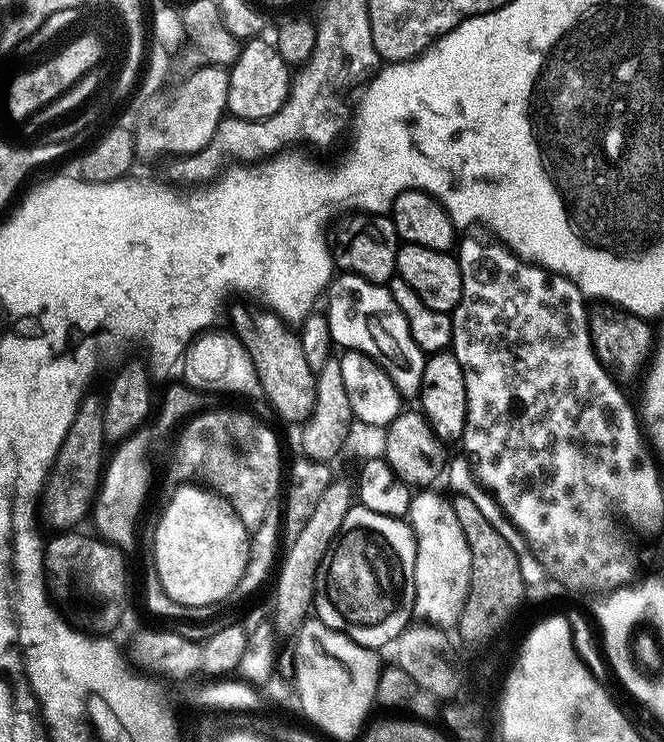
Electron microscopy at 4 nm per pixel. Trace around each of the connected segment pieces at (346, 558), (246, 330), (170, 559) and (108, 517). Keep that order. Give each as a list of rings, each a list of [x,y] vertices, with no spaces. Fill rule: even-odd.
[[[377,531],[376,534],[352,532],[342,542],[350,542],[354,548],[338,548],[332,564],[332,580],[338,588],[332,588],[332,594],[336,602],[346,608],[346,616],[352,622],[348,637],[362,646],[379,650],[396,637],[397,630],[413,623],[414,604],[408,604],[408,596],[414,596],[414,592],[408,592],[408,588],[414,588],[414,572],[404,568],[400,552],[392,548],[392,540],[384,536],[384,531]],[[356,594],[358,608],[354,604]]]
[[[236,304],[232,308],[231,331],[241,340],[242,346],[249,352],[249,356],[255,362],[260,388],[266,390],[266,401],[284,420],[299,425],[308,419],[309,414],[314,410],[316,401],[316,373],[310,370],[306,363],[306,350],[302,350],[302,342],[295,331],[291,332],[289,325],[277,312],[273,312],[267,306],[251,308],[248,304]]]
[[[199,483],[196,484],[182,485],[181,488],[169,498],[168,504],[165,503],[163,505],[163,512],[161,513],[160,521],[157,524],[153,554],[155,556],[158,578],[160,579],[159,587],[164,589],[170,598],[174,599],[175,602],[180,603],[182,606],[216,606],[218,605],[217,603],[219,600],[224,600],[228,595],[233,595],[233,593],[237,591],[239,580],[242,578],[243,572],[247,568],[250,532],[249,529],[242,526],[242,522],[238,518],[238,514],[228,505],[228,501],[223,500],[217,492],[211,491],[207,487],[201,486]]]
[[[142,425],[135,429],[114,452],[111,460],[105,465],[99,489],[98,497],[104,500],[100,506],[100,512],[92,512],[92,516],[100,516],[102,532],[108,534],[108,543],[115,544],[120,551],[130,552],[138,544],[138,525],[145,509],[146,494],[150,486],[150,470],[148,468],[148,454],[154,440],[155,429]]]

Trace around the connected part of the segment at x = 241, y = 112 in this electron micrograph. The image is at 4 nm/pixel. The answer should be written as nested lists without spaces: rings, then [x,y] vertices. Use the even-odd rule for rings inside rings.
[[[253,38],[243,45],[240,56],[231,65],[227,111],[240,120],[265,120],[288,101],[289,87],[290,66],[278,54],[275,43]]]

